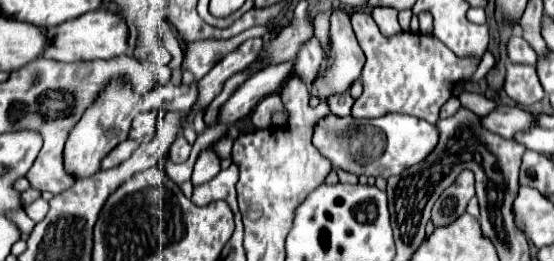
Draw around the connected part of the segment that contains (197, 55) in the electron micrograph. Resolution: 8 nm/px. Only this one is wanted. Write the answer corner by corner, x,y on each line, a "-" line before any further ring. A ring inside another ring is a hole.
268,25
248,29
232,39
218,41
218,39
206,39
206,41
194,41
188,43
184,49
184,63
182,69
190,69
194,73
194,79
200,81
224,55
234,51
240,43
244,43
250,37
264,37
270,31

